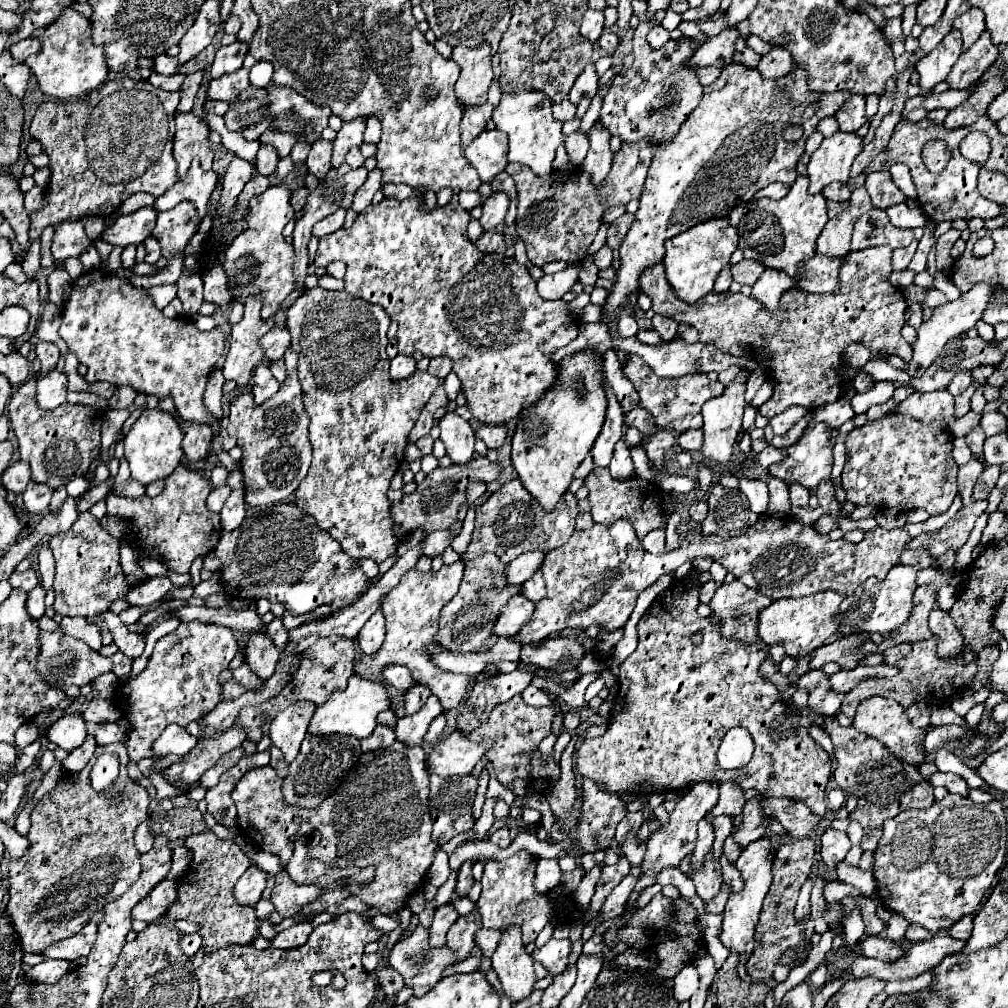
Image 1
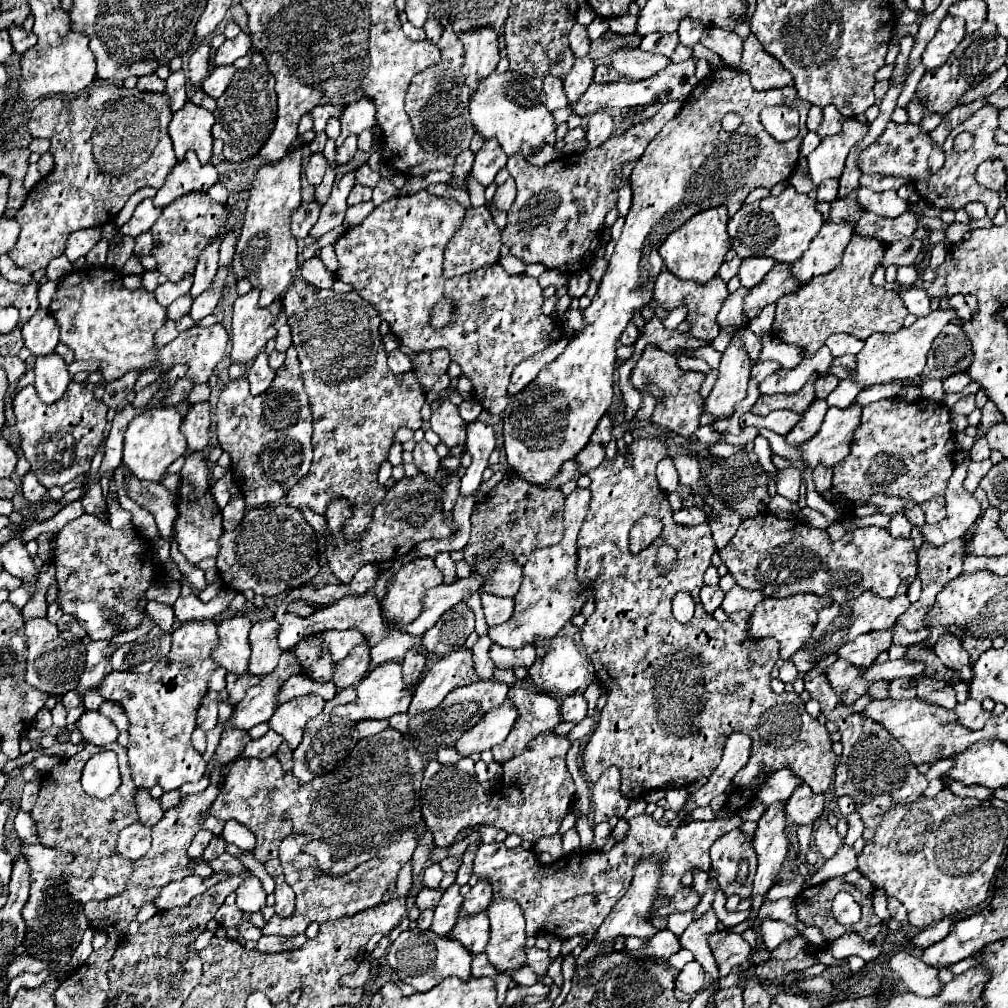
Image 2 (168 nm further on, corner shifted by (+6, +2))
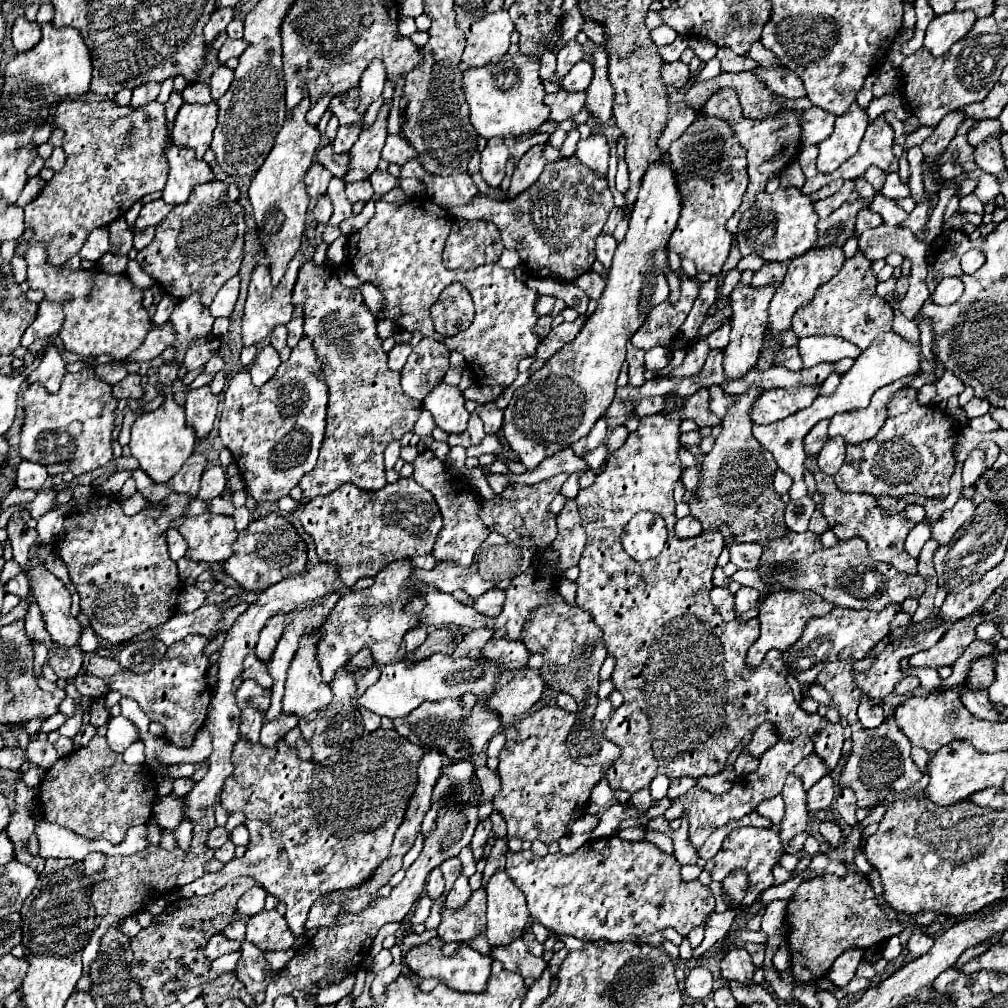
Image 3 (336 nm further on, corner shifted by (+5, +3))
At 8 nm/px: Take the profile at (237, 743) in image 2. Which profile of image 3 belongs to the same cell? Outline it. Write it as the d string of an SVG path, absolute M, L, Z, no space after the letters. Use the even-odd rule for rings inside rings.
M242 710L240 714L240 736L246 738L248 742L258 742L260 736L260 728L262 728L262 714L258 710Z

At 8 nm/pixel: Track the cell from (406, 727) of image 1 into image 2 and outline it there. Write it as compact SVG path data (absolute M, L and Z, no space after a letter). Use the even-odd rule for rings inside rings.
M459 649L441 657L419 683L419 689L411 701L407 715L435 709L449 691L469 683L473 677L475 677L475 667L473 667L471 649Z

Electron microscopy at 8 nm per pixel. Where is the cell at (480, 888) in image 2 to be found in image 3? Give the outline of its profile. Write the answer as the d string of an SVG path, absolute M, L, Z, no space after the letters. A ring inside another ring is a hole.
M496 840L496 844L490 850L490 856L486 858L486 868L482 872L482 888L486 888L488 878L492 878L492 874L496 874L496 870L504 868L504 862L506 862L504 852L506 850L508 850L508 842L506 840Z

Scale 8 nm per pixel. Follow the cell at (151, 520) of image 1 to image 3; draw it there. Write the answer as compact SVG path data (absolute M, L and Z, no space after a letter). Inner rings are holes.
M212 512L186 518L178 530L188 542L186 558L204 562L224 562L232 554L230 544L238 536L232 516Z

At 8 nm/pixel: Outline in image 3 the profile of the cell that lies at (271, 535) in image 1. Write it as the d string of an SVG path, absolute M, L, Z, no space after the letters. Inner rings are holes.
M274 512L252 520L248 528L238 534L232 550L232 556L224 562L224 572L248 592L264 592L268 586L284 578L292 578L292 574L304 572L308 562L306 542L300 538L300 534L286 516Z

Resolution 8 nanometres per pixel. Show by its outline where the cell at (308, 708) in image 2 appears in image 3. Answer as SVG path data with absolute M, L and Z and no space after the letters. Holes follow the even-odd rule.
M310 630L308 634L304 634L304 638L300 640L300 648L298 648L298 652L296 652L296 658L292 660L292 664L290 664L290 668L288 668L286 692L284 692L284 698L282 698L282 712L284 712L284 714L294 714L294 716L298 716L300 720L314 716L316 712L324 710L324 708L332 702L332 690L330 690L328 684L322 682L318 662L314 660L316 640L318 640L316 630Z

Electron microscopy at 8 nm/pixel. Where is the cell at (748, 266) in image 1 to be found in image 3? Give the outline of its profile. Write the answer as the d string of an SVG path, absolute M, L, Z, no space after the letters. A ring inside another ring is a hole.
M766 262L760 270L754 272L752 286L764 286L764 284L780 284L786 274L786 264L780 262Z

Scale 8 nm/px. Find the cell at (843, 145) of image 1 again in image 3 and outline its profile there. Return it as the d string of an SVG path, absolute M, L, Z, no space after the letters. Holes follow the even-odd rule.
M854 102L848 114L836 118L832 136L818 144L818 158L816 158L818 172L822 174L834 172L842 162L854 156L860 140L864 138L866 126L868 126L868 114L862 112Z

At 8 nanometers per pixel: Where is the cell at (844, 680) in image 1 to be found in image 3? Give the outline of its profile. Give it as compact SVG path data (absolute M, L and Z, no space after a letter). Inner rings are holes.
M974 616L974 620L966 620L966 622L958 620L954 626L948 628L944 638L936 646L910 656L910 666L922 666L922 668L952 666L962 656L962 652L972 644L974 630L980 622L982 616Z

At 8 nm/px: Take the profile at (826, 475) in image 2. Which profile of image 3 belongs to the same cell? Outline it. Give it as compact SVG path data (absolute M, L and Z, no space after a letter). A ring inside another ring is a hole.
M840 436L830 438L818 454L818 468L828 476L836 476L836 472L844 462L844 450L846 450L846 444Z

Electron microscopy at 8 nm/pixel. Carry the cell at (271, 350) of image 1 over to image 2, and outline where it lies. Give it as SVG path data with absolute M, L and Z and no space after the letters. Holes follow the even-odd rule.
M281 313L277 319L277 337L275 337L275 349L277 351L287 351L291 345L291 327L287 325L287 315Z

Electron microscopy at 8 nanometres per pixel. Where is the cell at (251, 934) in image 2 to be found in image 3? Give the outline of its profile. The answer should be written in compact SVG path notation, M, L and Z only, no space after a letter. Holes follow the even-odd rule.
M240 918L236 920L234 924L230 924L222 934L226 938L232 938L232 940L238 940L238 942L244 942L244 932L246 932L246 922Z

